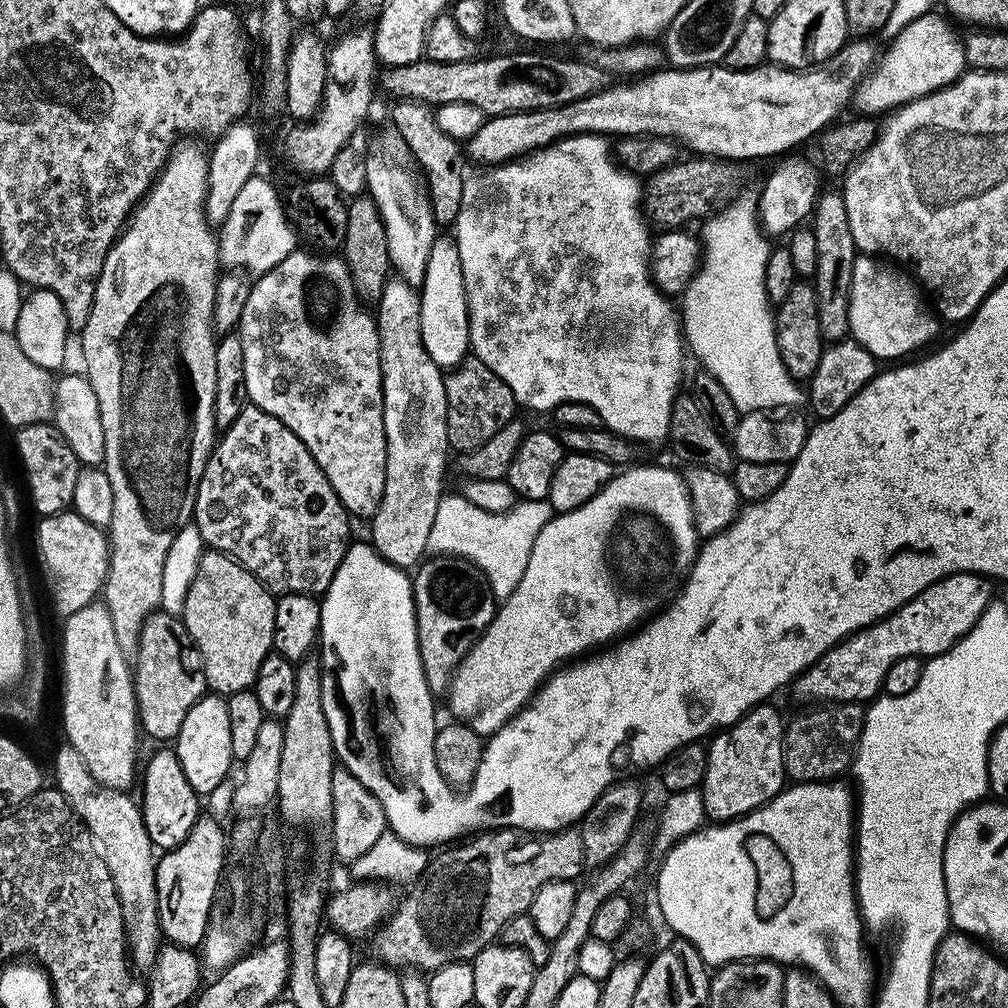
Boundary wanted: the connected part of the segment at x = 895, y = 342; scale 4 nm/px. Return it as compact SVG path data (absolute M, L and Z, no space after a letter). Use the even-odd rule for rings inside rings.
M857 255L852 271L852 286L848 290L851 339L870 350L870 354L880 362L899 361L904 358L899 356L930 343L936 336L937 313L930 307L929 301L928 304L924 301L925 293L918 287L917 281L912 278L907 280L899 270L899 267L875 255Z

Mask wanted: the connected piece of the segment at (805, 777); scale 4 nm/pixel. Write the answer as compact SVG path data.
M830 704L807 709L787 725L784 733L784 771L795 783L821 783L835 779L840 772L846 772L854 758L863 719L856 716L857 708L852 704Z

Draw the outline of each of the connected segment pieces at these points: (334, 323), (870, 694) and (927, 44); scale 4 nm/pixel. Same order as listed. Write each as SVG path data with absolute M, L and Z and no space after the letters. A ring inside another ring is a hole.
M297 250L289 254L278 266L274 266L259 277L260 280L251 285L249 298L242 312L238 327L238 335L242 342L244 357L246 358L246 390L248 399L253 405L266 414L274 414L302 442L312 451L312 456L318 461L322 461L322 467L328 481L332 483L332 488L336 491L336 496L344 504L345 512L353 517L364 516L371 518L376 512L377 506L382 498L384 489L384 459L386 458L386 438L384 437L384 423L382 422L382 374L380 373L380 329L376 326L376 317L371 311L367 312L365 301L361 300L356 292L356 287L352 281L352 275L348 269L348 263L336 254L317 254L312 250ZM336 456L349 456L356 460L356 468L348 472L348 468Z
M955 572L938 583L930 585L924 592L919 592L910 602L906 602L896 612L884 619L876 621L869 628L863 628L834 645L818 662L814 662L801 676L796 677L790 685L790 691L804 703L804 706L814 702L868 702L881 691L888 671L899 662L903 656L920 656L931 658L949 652L966 633L978 622L984 609L993 601L992 588L987 579L979 572Z
M936 12L926 13L912 21L902 32L897 34L895 39L887 45L887 48L888 50L879 57L872 71L860 80L850 101L853 110L855 108L857 111L855 113L861 117L872 118L875 117L874 114L880 112L889 113L910 101L928 96L938 89L947 88L949 85L955 84L958 77L963 76L968 68L961 37L958 38L947 20Z

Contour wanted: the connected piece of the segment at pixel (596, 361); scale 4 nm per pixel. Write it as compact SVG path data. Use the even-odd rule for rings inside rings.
M581 134L579 136L566 136L555 140L553 144L546 145L545 148L539 148L537 152L531 153L518 160L509 160L506 164L497 164L495 166L485 167L480 170L477 176L469 175L464 182L462 190L462 206L460 213L454 225L454 239L456 249L458 250L458 258L462 266L462 282L464 283L464 292L468 296L468 342L471 351L474 353L475 359L486 362L486 366L490 366L490 370L494 370L498 374L498 378L502 378L502 382L506 382L506 386L510 386L510 390L514 394L517 405L521 409L532 407L536 412L551 413L552 409L557 408L559 404L565 400L573 400L574 402L582 402L588 404L594 410L598 410L603 427L610 432L616 432L619 436L626 437L627 440L639 442L639 440L664 440L668 434L668 427L672 425L672 407L676 401L678 393L681 391L680 379L684 376L684 352L686 356L686 333L682 327L682 316L671 299L664 295L653 283L650 271L650 257L652 254L653 237L648 237L649 225L646 223L642 211L642 180L641 177L625 170L614 159L613 153L610 151L609 141L599 134Z

